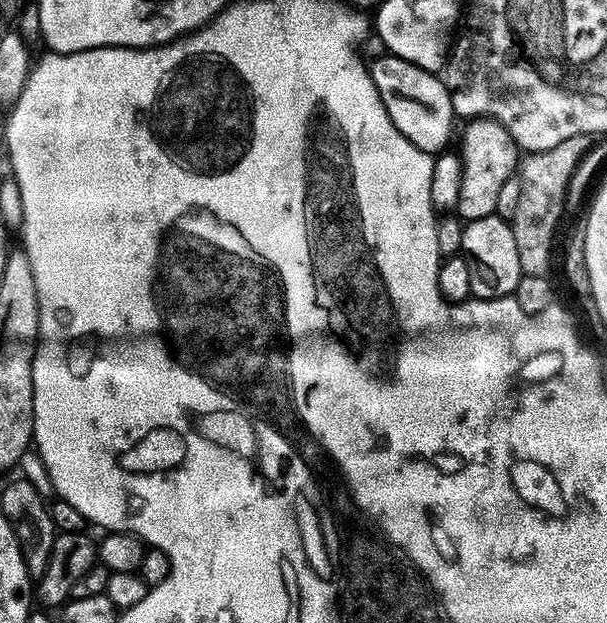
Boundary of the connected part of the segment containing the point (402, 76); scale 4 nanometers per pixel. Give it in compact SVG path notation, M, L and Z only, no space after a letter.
M391 54L383 55L374 57L372 62L370 60L367 67L368 72L372 75L374 86L380 92L382 102L394 122L394 126L398 126L401 134L410 142L414 142L414 146L418 146L418 150L429 154L439 154L445 151L449 147L448 139L452 136L454 113L452 111L452 94L448 91L447 86L444 85L443 79L439 75L426 72L397 56Z

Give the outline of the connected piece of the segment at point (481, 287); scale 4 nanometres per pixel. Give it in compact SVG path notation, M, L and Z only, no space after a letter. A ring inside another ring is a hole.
M495 214L467 221L460 252L470 266L470 286L477 301L500 302L505 299L503 296L511 297L515 293L522 273L518 262L518 242L514 242L514 230L509 221Z

